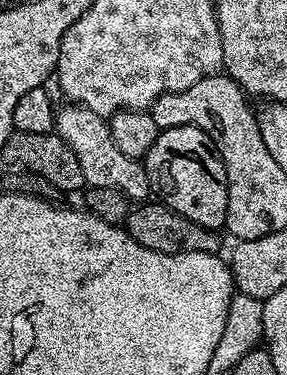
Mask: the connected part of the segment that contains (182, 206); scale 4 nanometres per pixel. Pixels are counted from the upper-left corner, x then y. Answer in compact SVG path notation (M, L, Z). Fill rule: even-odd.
M174 126L168 130L160 130L157 140L153 144L153 148L149 148L145 159L145 169L147 178L151 181L152 191L161 199L163 205L169 207L170 210L176 210L182 218L187 218L191 222L196 222L198 226L204 228L222 227L227 220L227 169L223 167L223 158L215 151L215 146L211 143L211 138L201 128L196 126Z

